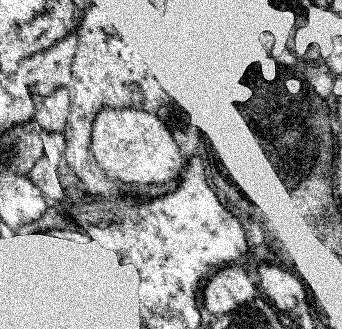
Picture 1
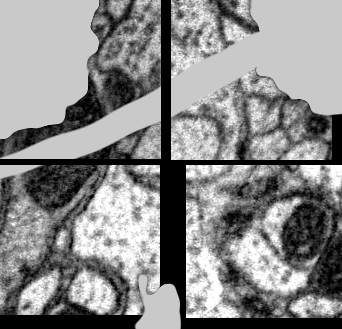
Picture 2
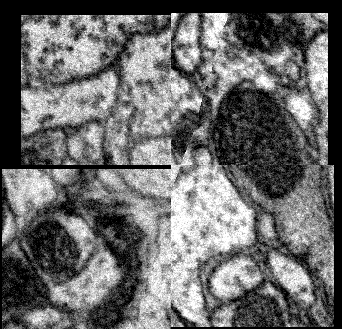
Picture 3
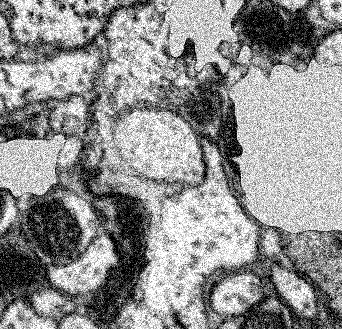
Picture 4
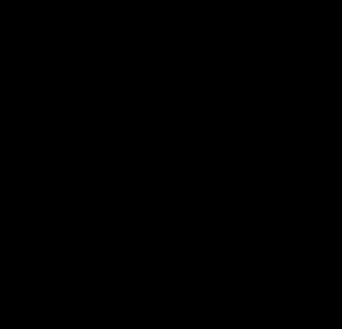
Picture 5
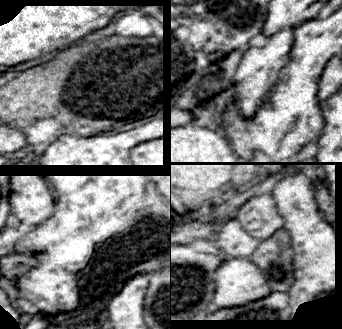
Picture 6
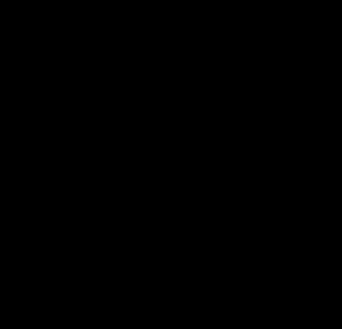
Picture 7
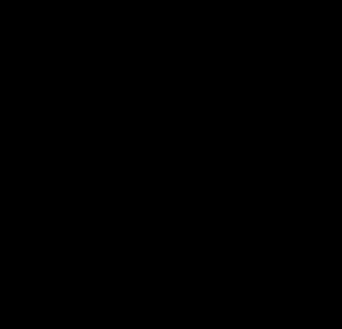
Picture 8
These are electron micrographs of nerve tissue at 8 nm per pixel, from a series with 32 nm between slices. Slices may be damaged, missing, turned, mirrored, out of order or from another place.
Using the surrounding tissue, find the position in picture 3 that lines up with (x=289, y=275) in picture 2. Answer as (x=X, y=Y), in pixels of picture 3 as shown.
(x=70, y=289)

